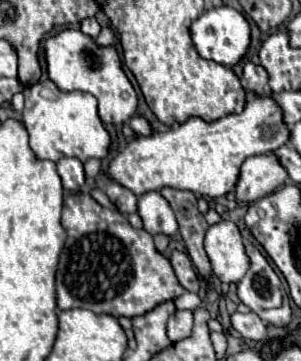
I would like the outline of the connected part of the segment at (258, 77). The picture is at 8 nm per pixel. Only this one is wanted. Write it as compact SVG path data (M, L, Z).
M247 63L243 67L243 79L247 83L247 91L253 91L253 93L265 93L267 91L267 69L263 69L263 65L255 65L255 63Z

